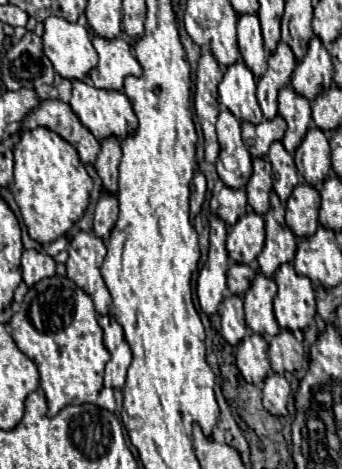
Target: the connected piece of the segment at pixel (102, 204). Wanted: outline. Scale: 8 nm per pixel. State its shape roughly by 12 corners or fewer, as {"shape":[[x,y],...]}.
{"shape":[[103,190],[93,230],[107,240],[119,214],[117,194]]}

